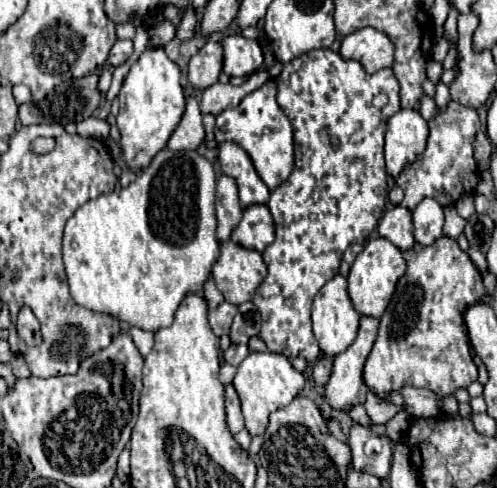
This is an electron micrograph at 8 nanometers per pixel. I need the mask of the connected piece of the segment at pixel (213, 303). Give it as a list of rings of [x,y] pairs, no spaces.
[[[208,279],[208,281],[206,281],[206,287],[204,287],[204,299],[206,299],[206,303],[208,303],[208,309],[210,309],[210,311],[212,311],[212,309],[216,309],[216,307],[224,301],[222,293],[216,289],[216,285],[214,285],[214,281],[212,281],[212,279]]]

